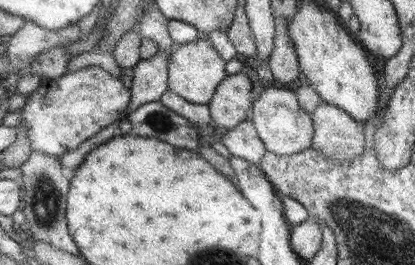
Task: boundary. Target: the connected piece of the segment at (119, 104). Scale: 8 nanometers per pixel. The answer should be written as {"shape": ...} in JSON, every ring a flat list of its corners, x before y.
{"shape":[[90,66,42,82,29,96,22,105,20,124,16,129,24,128,33,151,60,157,70,150,76,150,79,144,98,134,104,127,127,116,131,91,122,85,120,79,99,66]]}

